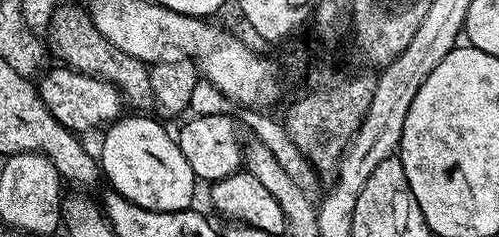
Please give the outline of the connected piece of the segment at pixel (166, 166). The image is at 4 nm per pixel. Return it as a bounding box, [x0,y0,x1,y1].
[99,114,195,212]

